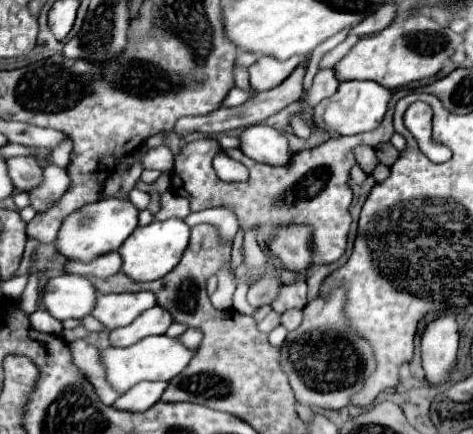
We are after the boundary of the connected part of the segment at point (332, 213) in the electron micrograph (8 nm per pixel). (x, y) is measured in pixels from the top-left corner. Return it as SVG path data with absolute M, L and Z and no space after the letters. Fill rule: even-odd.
M397 89L389 101L387 113L381 121L381 125L369 133L359 133L353 137L335 137L319 147L305 149L299 153L293 153L289 163L285 165L265 165L257 163L249 157L245 157L239 149L221 149L221 145L215 139L197 139L183 147L183 151L177 155L177 167L171 175L171 189L187 197L191 203L191 211L203 211L207 207L225 207L231 209L237 215L239 227L243 231L257 227L257 243L259 247L271 255L269 241L273 235L277 235L277 227L283 225L309 225L313 229L311 235L311 249L313 249L313 267L329 265L337 261L347 247L347 233L351 225L349 205L353 199L353 193L349 189L349 169L355 165L351 149L355 145L371 145L385 143L393 135L393 107L397 99L405 95L405 89ZM217 153L227 153L233 159L241 161L249 169L249 181L245 183L225 183L217 177L211 161Z

